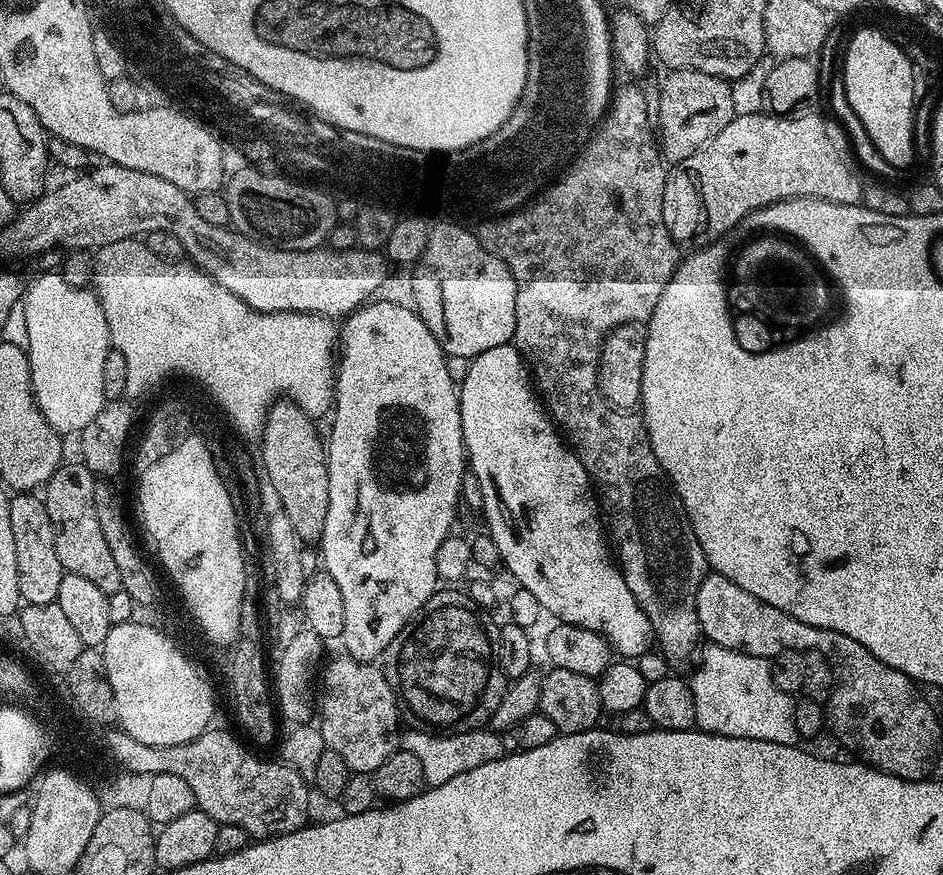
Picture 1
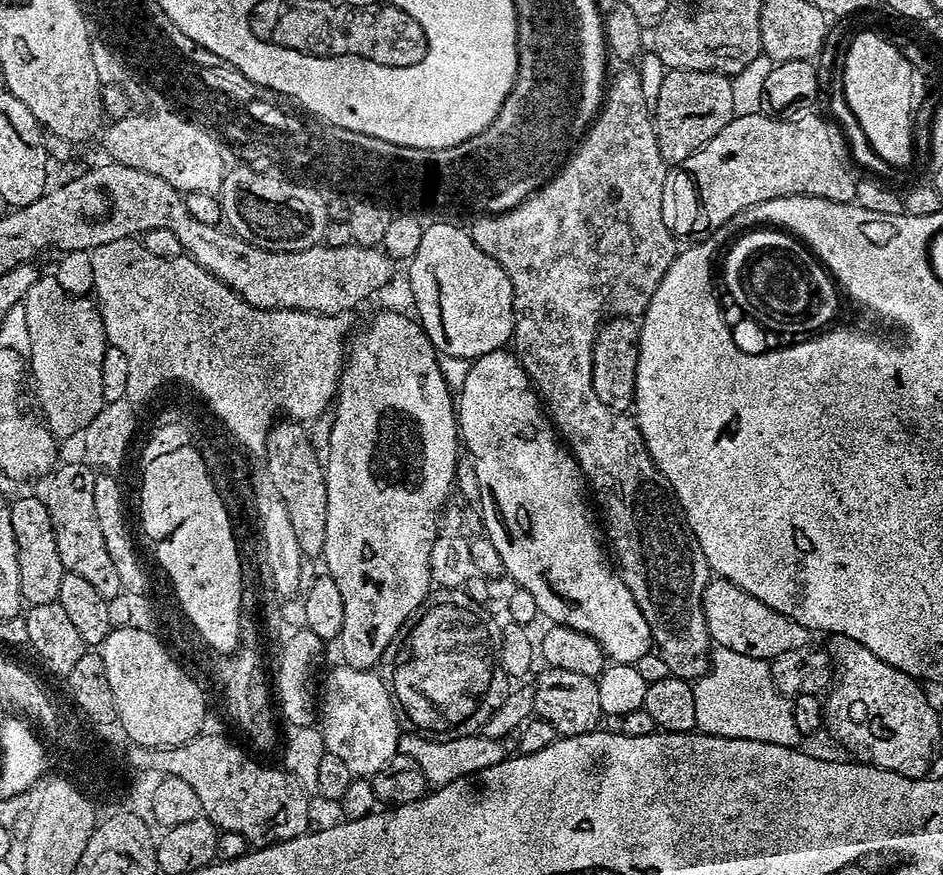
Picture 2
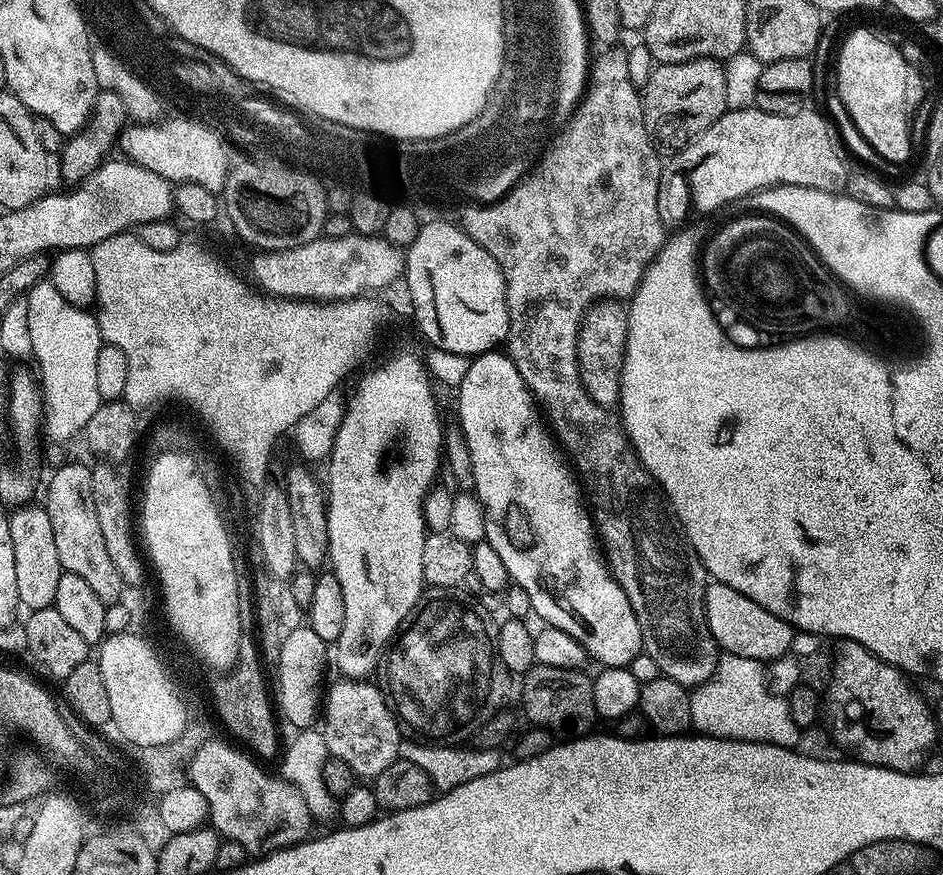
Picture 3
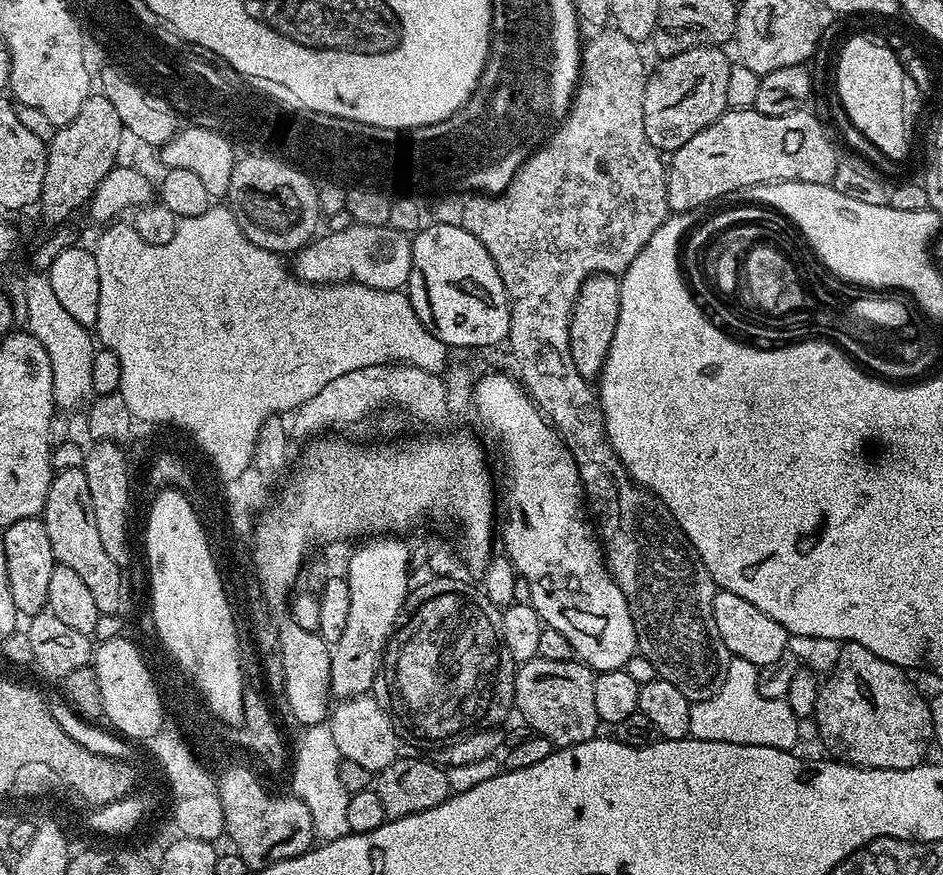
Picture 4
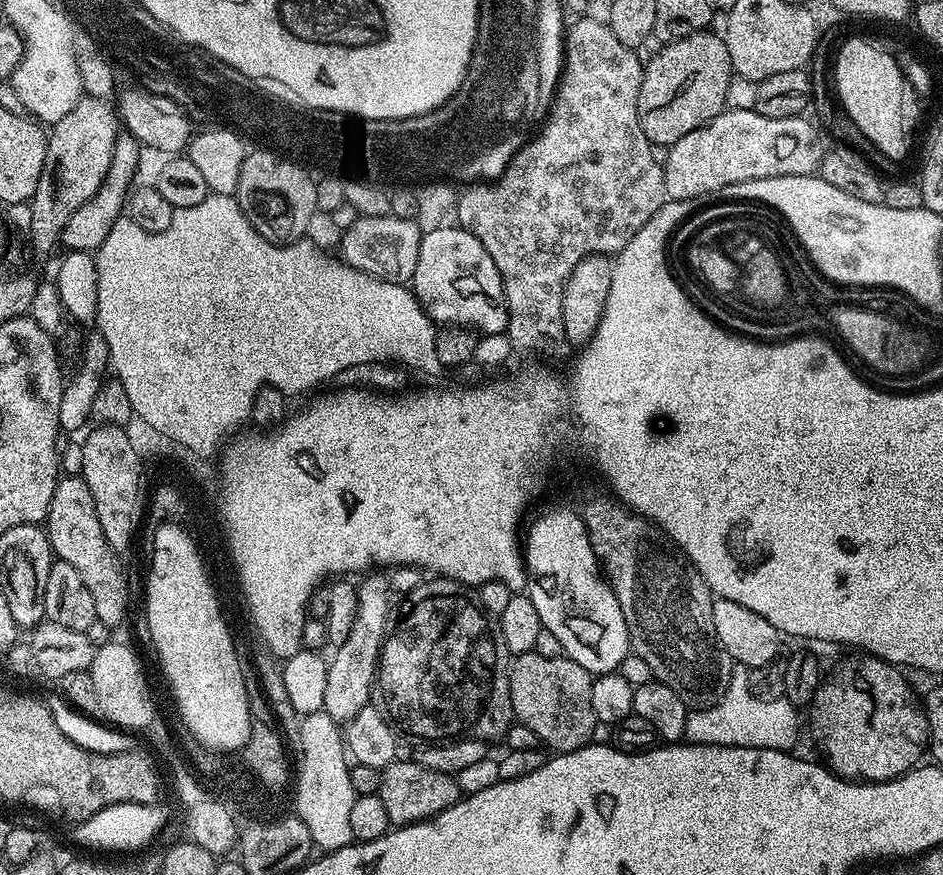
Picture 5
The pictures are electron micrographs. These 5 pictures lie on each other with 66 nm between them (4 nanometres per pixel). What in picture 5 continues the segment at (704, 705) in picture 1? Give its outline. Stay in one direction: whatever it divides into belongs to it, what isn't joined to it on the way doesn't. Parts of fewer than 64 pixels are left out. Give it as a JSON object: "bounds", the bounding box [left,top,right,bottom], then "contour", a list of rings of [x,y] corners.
{"bounds":[684,670,800,752],"contour":[[[736,670],[732,673],[726,694],[722,694],[718,703],[709,708],[689,711],[684,740],[689,744],[706,746],[738,746],[792,752],[796,739],[800,736],[800,716],[796,712],[799,712],[797,705],[788,700],[762,702],[762,698],[754,698],[754,694],[748,689],[748,672]]]}

